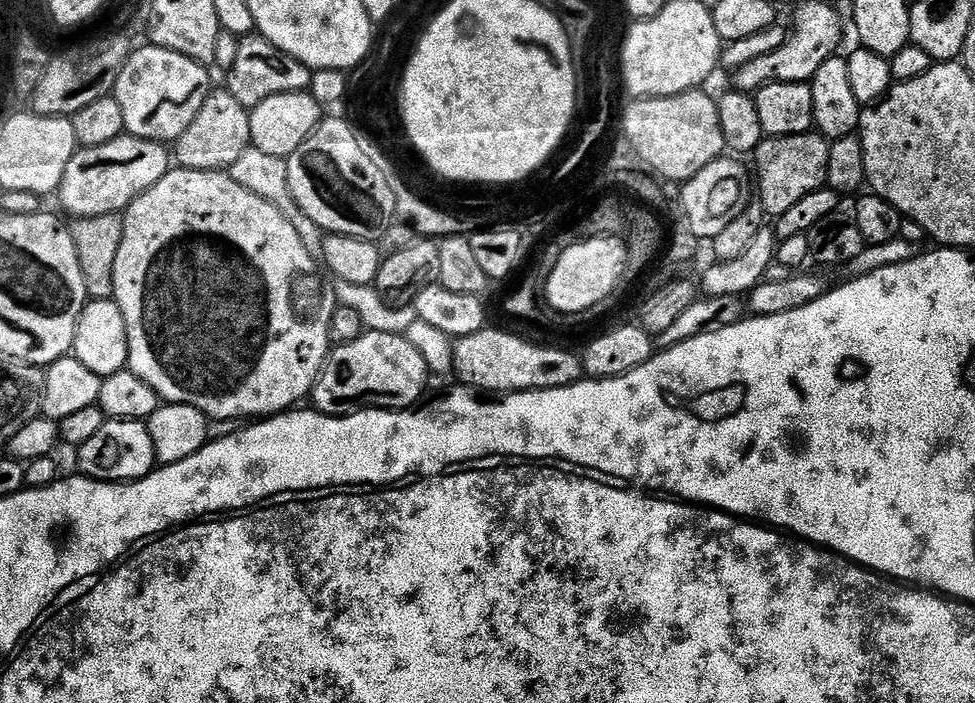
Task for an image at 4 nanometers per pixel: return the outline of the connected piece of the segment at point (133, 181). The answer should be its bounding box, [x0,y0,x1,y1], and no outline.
[58,134,170,220]

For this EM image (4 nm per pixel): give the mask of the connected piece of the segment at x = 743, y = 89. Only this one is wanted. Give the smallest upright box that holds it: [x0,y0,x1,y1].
[735,4,844,94]

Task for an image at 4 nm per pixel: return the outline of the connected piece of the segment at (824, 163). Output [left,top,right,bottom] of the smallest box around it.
[754,134,829,217]

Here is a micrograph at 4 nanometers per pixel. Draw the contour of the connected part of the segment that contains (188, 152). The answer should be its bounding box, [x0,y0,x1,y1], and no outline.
[174,90,251,172]

